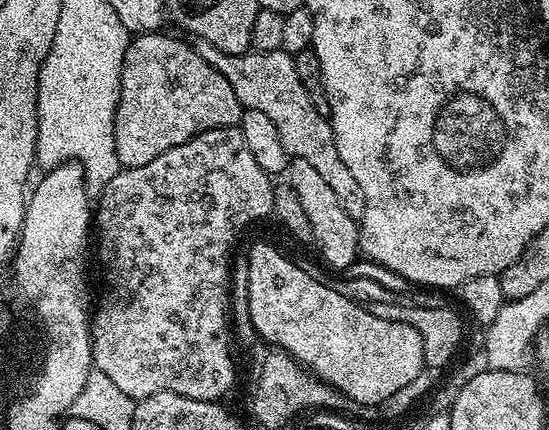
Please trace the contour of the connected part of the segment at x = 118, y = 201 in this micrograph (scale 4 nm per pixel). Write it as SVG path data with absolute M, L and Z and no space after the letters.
M237 127L210 129L205 133L196 133L185 143L157 155L153 163L145 163L132 169L120 168L113 179L103 188L97 197L97 208L93 213L93 229L99 232L99 261L103 264L103 281L107 286L99 297L99 306L94 306L91 323L91 360L94 368L100 369L125 395L133 398L148 397L161 391L185 395L198 401L218 402L231 389L235 381L235 361L231 358L233 346L233 326L229 320L229 262L233 257L231 248L239 237L239 232L246 225L259 221L262 217L270 218L273 213L273 195L275 185L272 174L261 171L257 159L249 152L249 146Z

